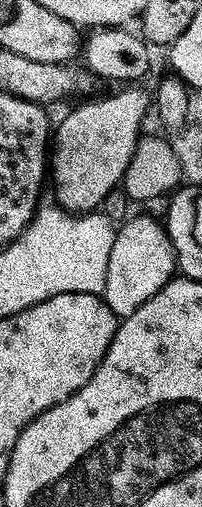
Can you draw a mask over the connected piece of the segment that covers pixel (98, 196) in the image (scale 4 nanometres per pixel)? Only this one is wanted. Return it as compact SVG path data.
M122 86L119 92L114 93L112 96L102 96L99 100L90 100L87 104L82 104L79 108L74 108L62 120L62 125L57 125L56 139L52 144L52 180L54 176L54 184L56 186L56 198L60 202L59 207L72 214L81 214L88 211L97 209L98 205L112 190L116 189L123 183L123 176L126 172L126 167L130 165L130 160L134 157L134 149L138 147L140 133L138 131L142 128L142 119L146 116L146 107L151 107L152 100L145 96L140 89L134 88L138 86Z

